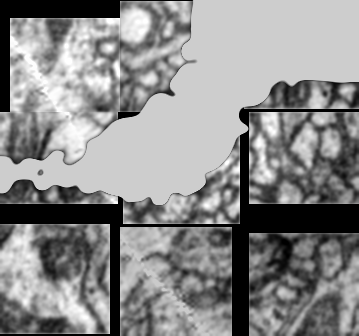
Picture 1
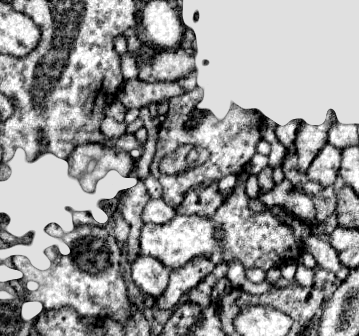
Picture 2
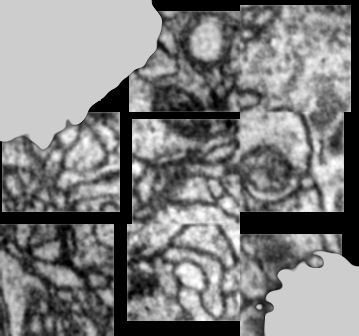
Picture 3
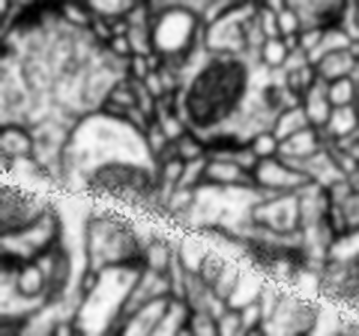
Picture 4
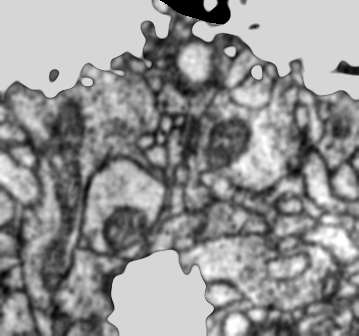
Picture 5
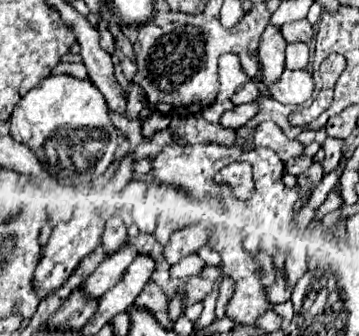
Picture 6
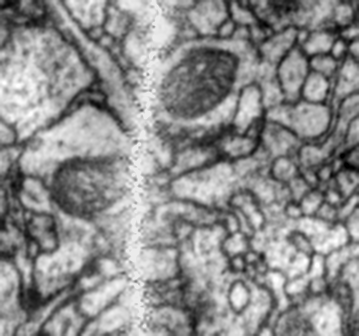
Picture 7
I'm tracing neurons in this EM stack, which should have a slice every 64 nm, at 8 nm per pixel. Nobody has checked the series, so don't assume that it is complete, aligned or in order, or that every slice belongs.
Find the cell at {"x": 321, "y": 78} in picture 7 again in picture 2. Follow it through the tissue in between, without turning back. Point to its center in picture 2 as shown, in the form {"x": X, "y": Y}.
{"x": 344, "y": 132}

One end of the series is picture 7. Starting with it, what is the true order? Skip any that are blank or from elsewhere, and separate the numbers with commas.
7, 6, 4, 3, 5, 1, 2

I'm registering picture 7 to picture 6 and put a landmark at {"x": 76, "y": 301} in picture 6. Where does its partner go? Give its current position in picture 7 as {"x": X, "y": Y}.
{"x": 53, "y": 330}

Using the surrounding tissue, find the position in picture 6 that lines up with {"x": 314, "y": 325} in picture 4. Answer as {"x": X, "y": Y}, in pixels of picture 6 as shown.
{"x": 265, "y": 296}

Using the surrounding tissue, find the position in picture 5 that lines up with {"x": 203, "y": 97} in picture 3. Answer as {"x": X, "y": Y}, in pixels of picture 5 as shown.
{"x": 207, "y": 124}

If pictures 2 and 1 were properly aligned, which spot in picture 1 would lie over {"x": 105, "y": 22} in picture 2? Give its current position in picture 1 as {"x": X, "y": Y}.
{"x": 96, "y": 31}

